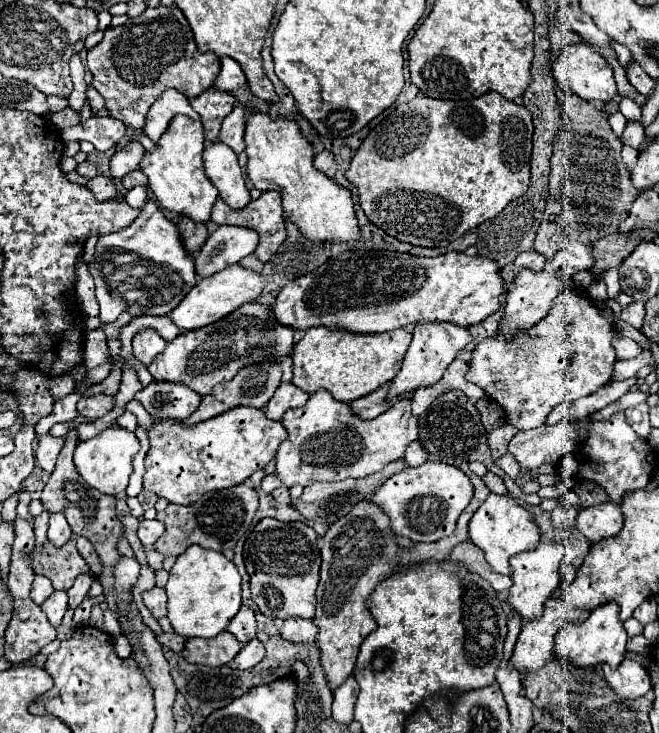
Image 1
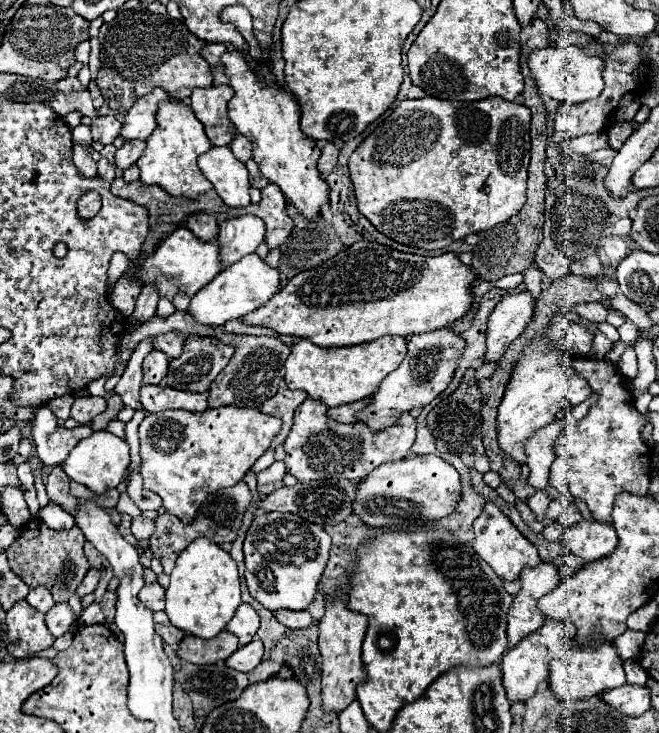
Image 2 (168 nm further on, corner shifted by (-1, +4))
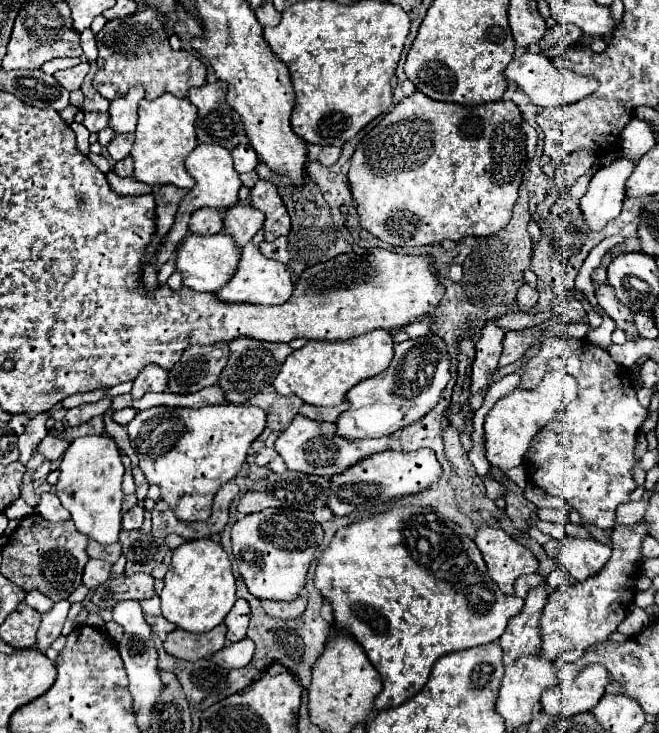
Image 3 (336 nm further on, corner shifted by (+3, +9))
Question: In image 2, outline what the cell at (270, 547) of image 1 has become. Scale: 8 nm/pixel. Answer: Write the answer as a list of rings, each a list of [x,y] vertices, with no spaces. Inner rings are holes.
[[[268,512],[252,520],[244,540],[244,578],[246,586],[268,610],[306,610],[318,590],[318,580],[328,562],[328,532],[296,514]]]

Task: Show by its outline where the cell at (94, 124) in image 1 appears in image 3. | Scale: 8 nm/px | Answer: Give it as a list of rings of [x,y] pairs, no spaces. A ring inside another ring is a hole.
[[[84,113],[84,127],[90,133],[98,133],[108,127],[108,113]]]

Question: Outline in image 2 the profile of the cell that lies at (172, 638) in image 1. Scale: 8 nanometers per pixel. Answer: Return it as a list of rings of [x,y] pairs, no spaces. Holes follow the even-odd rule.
[[[156,624],[156,632],[164,638],[164,642],[168,642],[172,648],[176,648],[180,644],[180,640],[184,638],[184,632],[180,628],[174,628],[172,624]]]

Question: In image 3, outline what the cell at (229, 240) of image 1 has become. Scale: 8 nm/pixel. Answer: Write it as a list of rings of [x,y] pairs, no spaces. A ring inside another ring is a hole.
[[[234,205],[224,213],[224,233],[234,239],[238,247],[244,247],[258,229],[262,229],[264,213],[250,205]]]

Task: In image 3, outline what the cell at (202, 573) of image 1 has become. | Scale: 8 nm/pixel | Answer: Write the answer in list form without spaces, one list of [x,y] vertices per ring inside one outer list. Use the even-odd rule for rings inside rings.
[[[196,539],[176,547],[164,583],[164,591],[160,593],[162,615],[184,631],[204,633],[214,629],[222,623],[236,601],[236,585],[230,559],[222,545],[214,543],[212,539]]]

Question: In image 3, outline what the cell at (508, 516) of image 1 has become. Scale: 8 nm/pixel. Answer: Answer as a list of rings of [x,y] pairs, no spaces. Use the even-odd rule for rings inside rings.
[[[480,525],[474,541],[486,561],[490,577],[506,595],[512,595],[516,577],[524,573],[536,573],[538,569],[538,561],[532,551],[508,537],[504,529]]]

